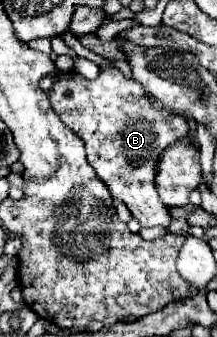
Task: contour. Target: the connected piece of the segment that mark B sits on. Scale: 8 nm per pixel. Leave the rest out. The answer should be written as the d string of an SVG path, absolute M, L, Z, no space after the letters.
M114 66L100 70L96 80L86 80L76 70L58 72L48 98L60 120L82 138L90 166L112 196L122 200L142 226L168 226L172 216L162 206L154 180L162 152L188 134L188 120L150 110L138 82L126 78Z

